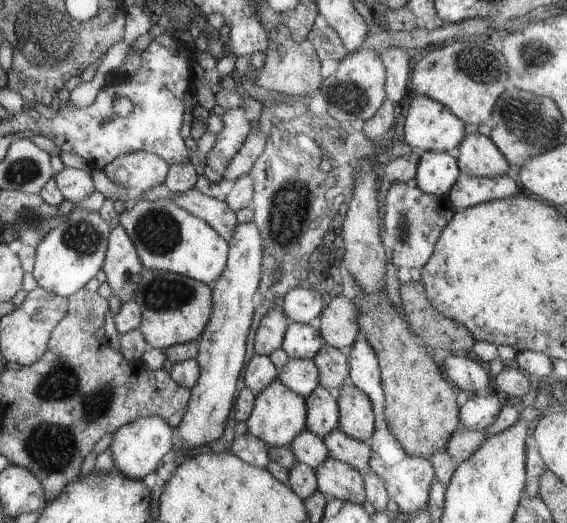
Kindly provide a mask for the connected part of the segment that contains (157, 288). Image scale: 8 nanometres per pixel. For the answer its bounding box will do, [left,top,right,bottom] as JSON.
[134,269,212,350]

